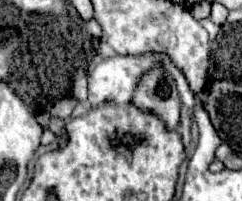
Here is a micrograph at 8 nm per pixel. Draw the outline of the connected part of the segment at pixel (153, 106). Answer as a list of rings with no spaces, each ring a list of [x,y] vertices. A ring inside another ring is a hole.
[[[154,66],[140,76],[134,92],[134,104],[144,110],[154,110],[170,130],[178,126],[182,108],[180,94],[176,82],[162,66]]]

